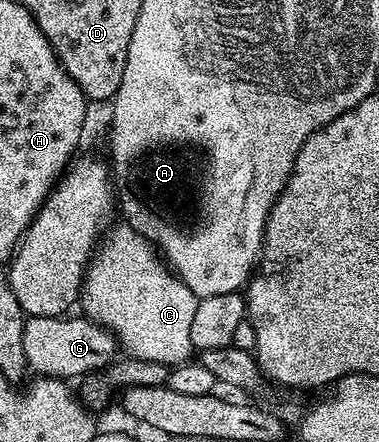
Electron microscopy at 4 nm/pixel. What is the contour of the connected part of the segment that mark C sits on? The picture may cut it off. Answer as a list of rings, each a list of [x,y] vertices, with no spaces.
[[[129,223],[118,225],[101,238],[96,252],[86,267],[80,294],[81,312],[109,331],[114,340],[131,358],[150,360],[173,367],[191,360],[195,352],[192,343],[192,319],[200,298],[174,274],[156,252],[155,246],[141,237]]]

